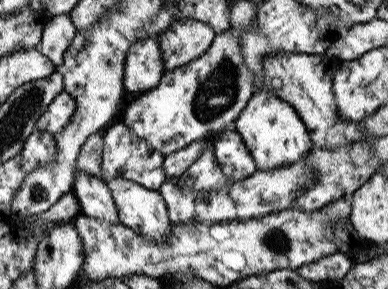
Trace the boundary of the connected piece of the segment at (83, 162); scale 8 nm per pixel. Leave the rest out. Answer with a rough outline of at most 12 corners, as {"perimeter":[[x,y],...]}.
{"perimeter":[[123,104],[115,119],[89,135],[81,144],[75,160],[77,170],[100,179],[103,147],[102,132],[119,118]]}

